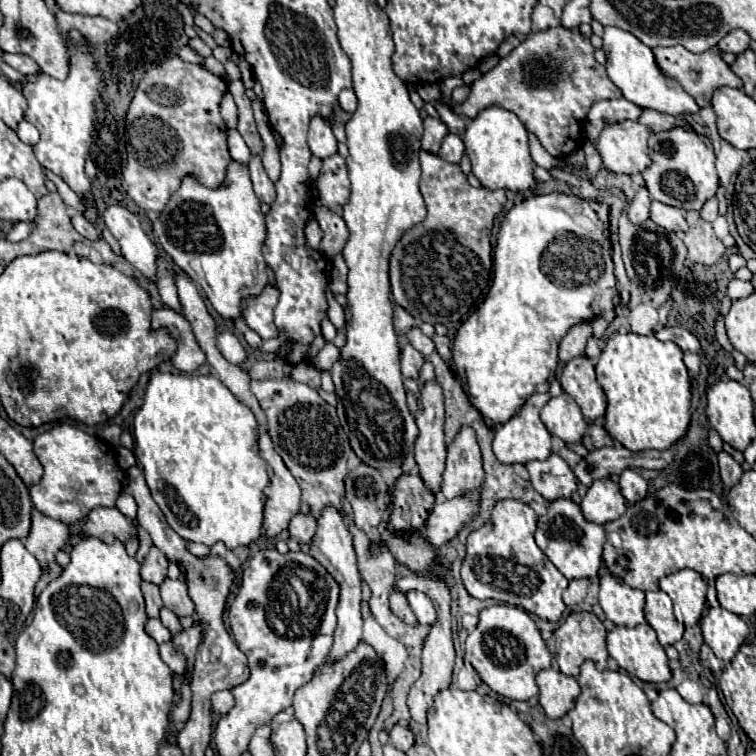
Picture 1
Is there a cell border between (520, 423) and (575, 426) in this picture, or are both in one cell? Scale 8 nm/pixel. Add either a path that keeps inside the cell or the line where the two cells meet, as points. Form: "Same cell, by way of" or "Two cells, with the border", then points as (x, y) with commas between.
Two cells, with the border (555, 440), (548, 429), (546, 429), (544, 423), (542, 423), (540, 411), (552, 397), (558, 397), (558, 395), (562, 395), (565, 392)

